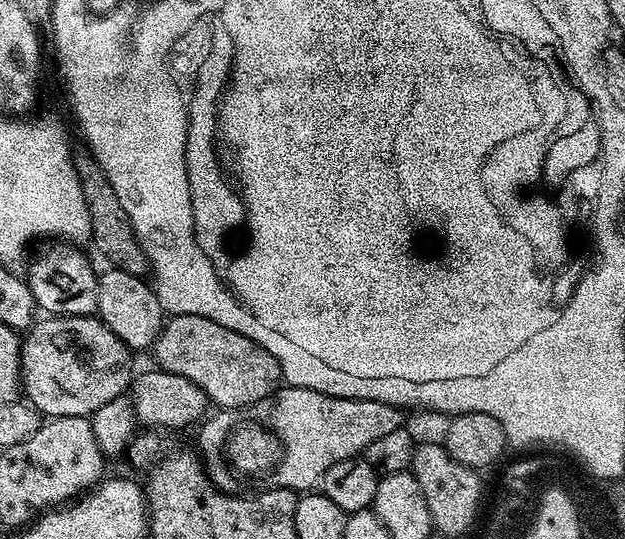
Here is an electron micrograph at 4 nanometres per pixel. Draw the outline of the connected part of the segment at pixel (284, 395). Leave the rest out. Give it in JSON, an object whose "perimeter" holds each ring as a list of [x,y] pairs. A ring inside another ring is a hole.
{"perimeter":[[[287,386],[251,407],[218,409],[213,413],[197,428],[196,451],[211,483],[227,493],[276,489],[309,492],[321,484],[324,473],[336,461],[361,456],[372,441],[380,441],[380,437],[404,427],[403,408],[396,405],[328,397],[312,389]]]}

